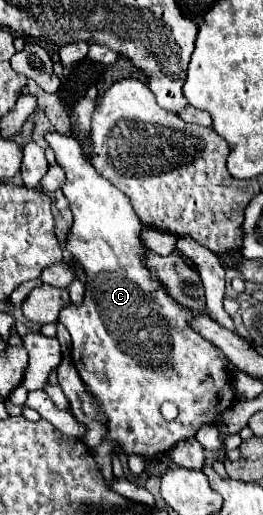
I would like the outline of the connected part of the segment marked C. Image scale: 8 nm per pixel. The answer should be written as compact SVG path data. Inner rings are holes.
M45 133L45 141L55 151L57 165L61 165L65 171L65 183L61 189L69 199L69 207L75 219L69 231L71 235L67 235L67 249L71 251L73 259L83 265L87 273L83 303L69 303L67 307L63 307L59 311L59 323L63 323L71 333L71 353L77 373L81 375L87 389L101 401L103 411L109 417L109 433L105 435L103 443L93 451L93 455L107 483L111 483L111 453L115 451L113 443L121 445L121 449L127 455L137 453L145 459L151 459L163 451L169 451L171 445L175 445L177 441L195 437L203 423L215 423L219 413L233 405L235 391L231 387L231 377L227 373L227 357L219 349L215 349L215 345L199 337L199 333L189 329L189 319L193 317L193 313L181 307L185 305L195 311L201 309L203 285L199 273L191 269L187 259L183 259L177 251L159 257L143 247L139 239L143 225L135 215L129 199L107 179L103 179L87 159L83 159L83 149L73 137L67 137L63 133ZM165 401L173 401L179 409L179 415L173 421L165 421L165 417L159 411Z

